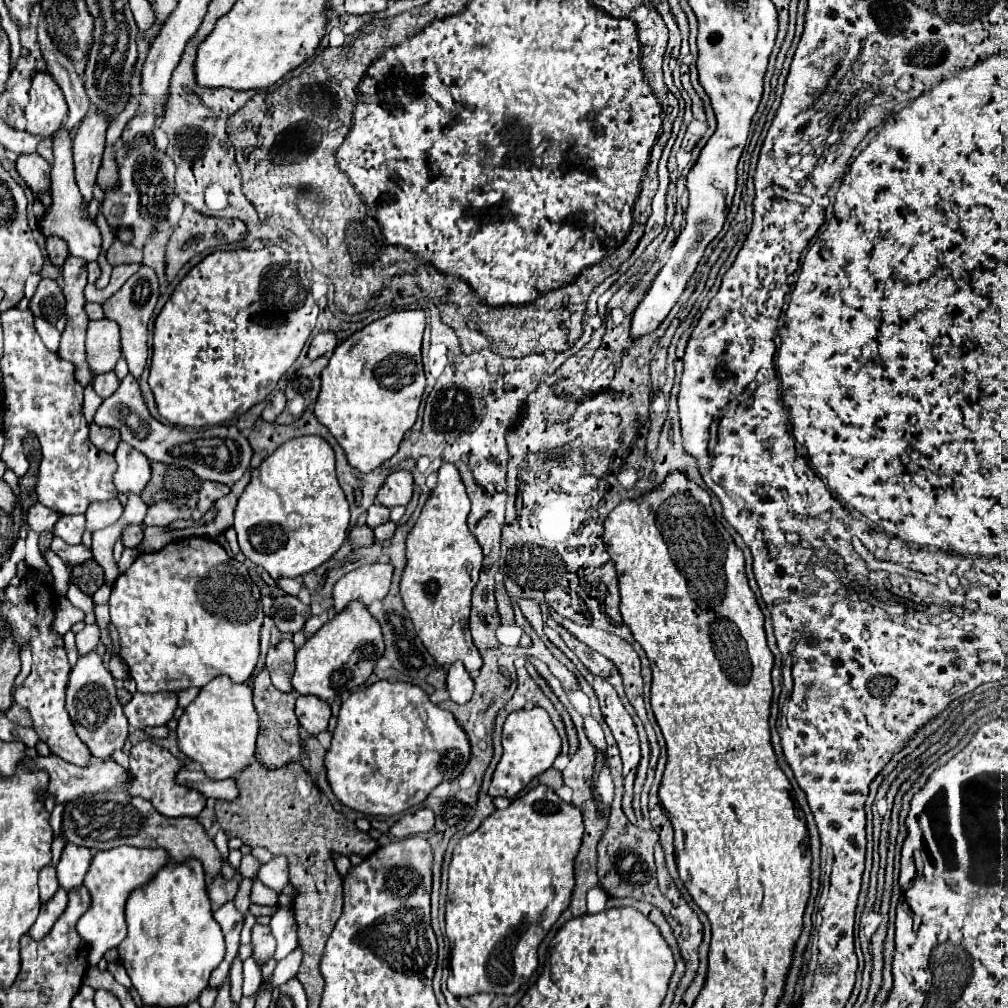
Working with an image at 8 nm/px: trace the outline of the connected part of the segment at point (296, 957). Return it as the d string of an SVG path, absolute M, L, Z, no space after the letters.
M296 947L296 949L294 949L292 953L288 953L282 961L278 961L278 965L276 965L276 969L274 969L272 977L270 977L270 985L276 987L276 985L282 985L282 983L286 983L288 979L296 977L298 967L300 967L300 963L302 963L302 955L304 955L304 953L300 953L300 947Z

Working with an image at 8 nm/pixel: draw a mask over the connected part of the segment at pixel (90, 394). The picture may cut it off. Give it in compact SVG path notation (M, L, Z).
M90 381L88 387L84 387L84 415L86 415L86 421L88 421L88 423L92 423L94 413L96 413L96 409L100 407L100 403L102 403L102 399L94 393L92 381Z

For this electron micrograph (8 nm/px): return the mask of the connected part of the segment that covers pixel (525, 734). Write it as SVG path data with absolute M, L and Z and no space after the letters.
M532 707L528 711L526 709L514 711L506 717L504 731L502 731L502 747L504 747L504 753L500 763L496 765L488 795L490 797L502 795L502 797L514 799L536 775L552 767L556 755L560 753L560 737L548 713L540 707Z

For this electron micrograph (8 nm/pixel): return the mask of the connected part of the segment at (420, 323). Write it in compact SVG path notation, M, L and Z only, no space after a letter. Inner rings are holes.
M420 309L394 311L342 341L334 349L328 367L322 371L322 389L314 405L314 415L336 437L338 445L346 453L348 463L362 473L370 473L388 461L398 451L404 433L416 423L418 405L426 387L424 367L420 359L424 325L426 315Z

